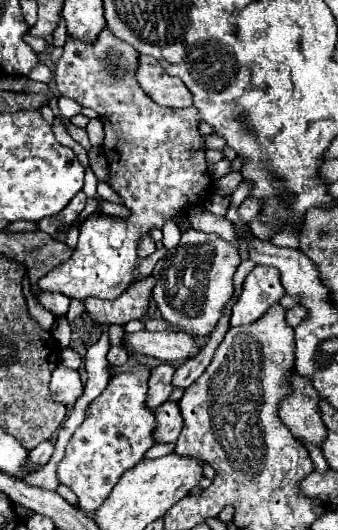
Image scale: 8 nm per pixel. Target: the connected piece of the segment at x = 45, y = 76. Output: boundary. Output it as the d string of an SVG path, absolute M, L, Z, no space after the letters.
M38 64L38 66L34 66L34 68L28 72L28 78L30 78L30 80L40 80L40 82L50 82L52 74L50 74L50 70L48 70L46 66Z

